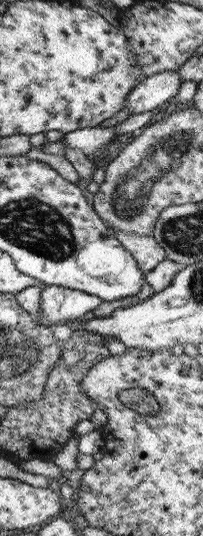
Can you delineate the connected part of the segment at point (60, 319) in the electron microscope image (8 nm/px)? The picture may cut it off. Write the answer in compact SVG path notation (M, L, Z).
M47 286L41 288L40 313L33 318L37 326L62 325L81 320L95 310L102 300L95 295L71 288Z

